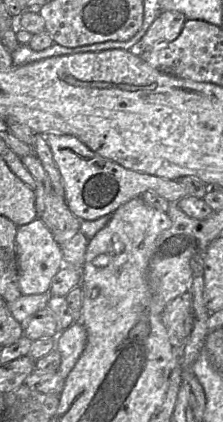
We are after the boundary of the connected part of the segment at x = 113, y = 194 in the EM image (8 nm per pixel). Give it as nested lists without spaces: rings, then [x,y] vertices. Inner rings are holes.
[[[50,132],[44,137],[61,175],[65,202],[79,220],[92,221],[111,215],[122,204],[140,197],[144,192],[154,192],[169,202],[188,196],[187,190],[176,180],[126,169],[94,153],[75,136]]]

